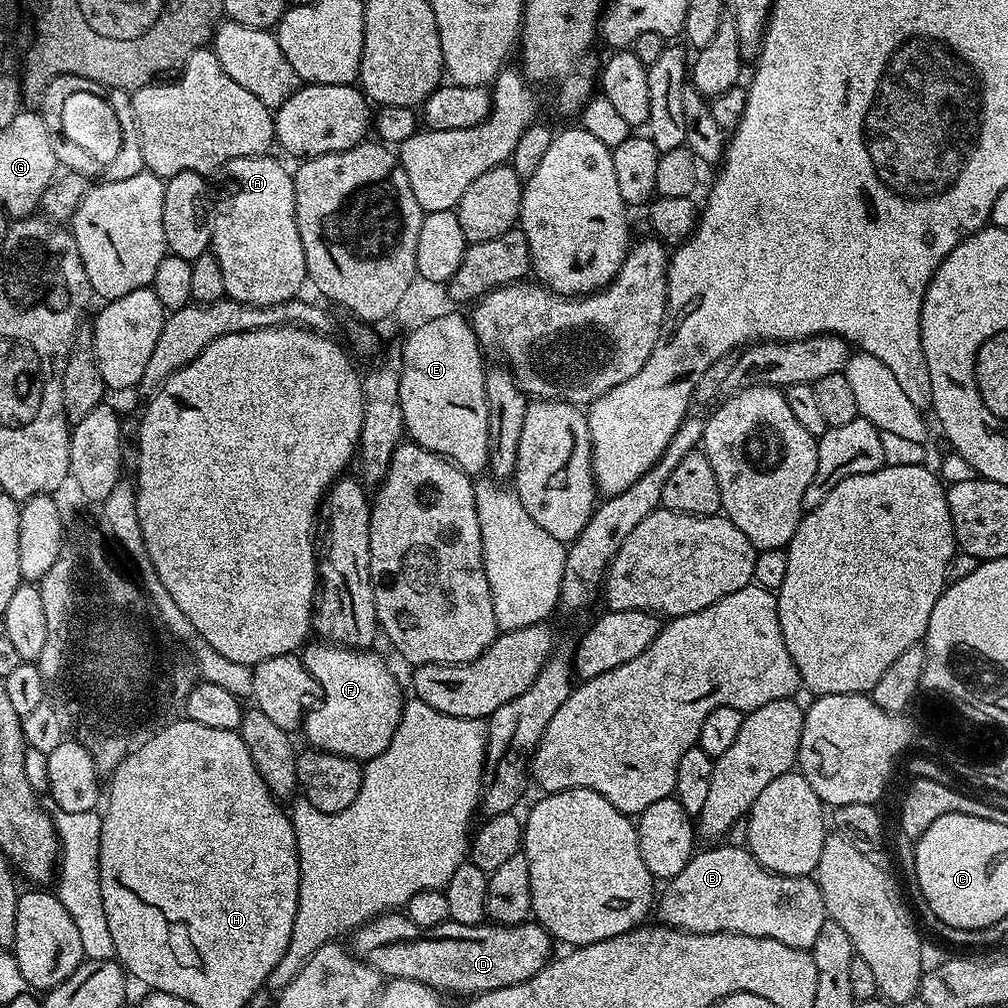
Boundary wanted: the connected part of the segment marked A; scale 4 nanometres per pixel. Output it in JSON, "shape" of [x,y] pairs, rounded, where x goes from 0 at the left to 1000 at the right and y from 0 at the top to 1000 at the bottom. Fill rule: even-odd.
{"shape":[[[269,154],[245,155],[244,157],[232,157],[224,161],[222,166],[216,172],[218,180],[212,183],[212,206],[213,213],[210,216],[210,241],[208,248],[216,256],[216,264],[220,264],[220,280],[224,280],[223,295],[236,300],[244,300],[253,306],[263,306],[279,302],[285,298],[293,298],[299,293],[298,285],[304,282],[306,278],[306,269],[304,268],[304,252],[300,248],[300,236],[296,232],[296,220],[294,219],[294,197],[292,196],[292,185],[294,180],[289,170],[285,171],[274,159],[269,159]]]}

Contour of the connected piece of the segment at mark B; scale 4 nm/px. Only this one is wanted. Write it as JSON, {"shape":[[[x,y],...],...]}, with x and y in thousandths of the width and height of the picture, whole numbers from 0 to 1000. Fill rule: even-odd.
{"shape":[[[720,835],[715,836],[715,841],[691,844],[687,853],[677,859],[677,867],[662,874],[658,881],[659,886],[653,889],[653,905],[655,901],[655,909],[659,912],[656,914],[664,921],[674,921],[676,925],[731,925],[752,931],[768,931],[780,938],[804,942],[819,912],[815,883],[806,869],[777,869],[762,865],[741,841],[729,841]]]}

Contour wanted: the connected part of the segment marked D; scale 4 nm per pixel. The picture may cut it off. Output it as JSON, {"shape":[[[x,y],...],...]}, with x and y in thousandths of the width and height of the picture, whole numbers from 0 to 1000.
{"shape":[[[396,904],[383,905],[371,913],[366,913],[358,921],[348,926],[347,943],[356,952],[361,952],[367,959],[373,960],[378,969],[390,972],[410,972],[433,981],[438,986],[453,984],[456,990],[467,990],[473,984],[494,982],[498,978],[510,978],[514,974],[522,974],[522,970],[530,970],[544,953],[549,951],[550,934],[548,928],[538,918],[531,915],[519,917],[455,917],[449,913],[441,913],[435,919],[420,921],[407,915],[404,908]]]}

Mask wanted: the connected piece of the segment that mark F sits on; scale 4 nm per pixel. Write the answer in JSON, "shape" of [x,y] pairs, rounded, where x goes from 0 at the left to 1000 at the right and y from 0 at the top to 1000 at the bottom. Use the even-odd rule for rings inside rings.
{"shape":[[[324,637],[313,638],[307,638],[301,644],[300,654],[304,665],[310,670],[313,682],[321,691],[311,706],[309,703],[303,709],[300,727],[302,726],[303,732],[310,737],[307,739],[313,745],[335,748],[354,756],[370,754],[375,748],[379,748],[379,744],[383,744],[383,740],[387,740],[391,724],[395,724],[395,716],[401,707],[403,687],[401,690],[392,669],[385,664],[384,657],[373,648],[373,645],[338,643],[335,639]]]}

